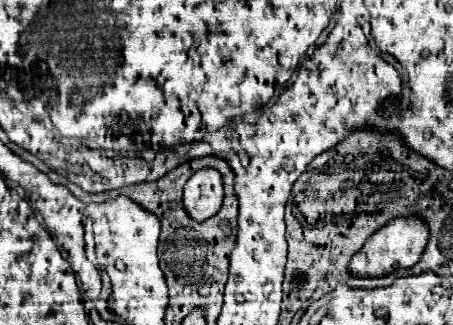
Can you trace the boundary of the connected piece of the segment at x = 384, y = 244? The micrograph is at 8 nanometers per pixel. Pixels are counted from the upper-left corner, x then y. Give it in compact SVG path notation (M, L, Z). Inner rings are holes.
M419 217L393 219L377 233L373 233L373 237L367 239L363 249L351 259L349 273L353 273L355 277L383 277L395 269L409 269L419 261L421 253L425 251L427 237L429 237L429 229L423 219Z

